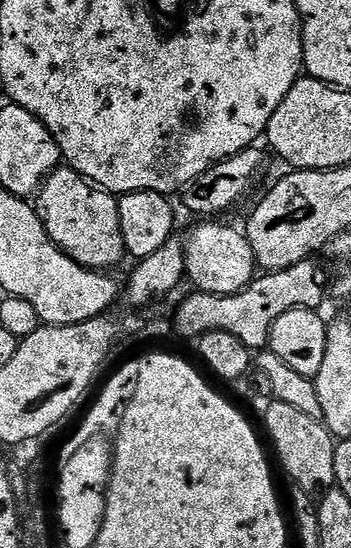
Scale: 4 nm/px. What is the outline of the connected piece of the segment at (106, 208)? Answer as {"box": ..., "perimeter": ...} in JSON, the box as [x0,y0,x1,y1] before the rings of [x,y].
{"box":[34,166,126,270],"perimeter":[[[61,166],[51,172],[35,197],[34,207],[57,248],[83,268],[112,270],[115,264],[126,260],[117,197],[88,183],[73,168]]]}

